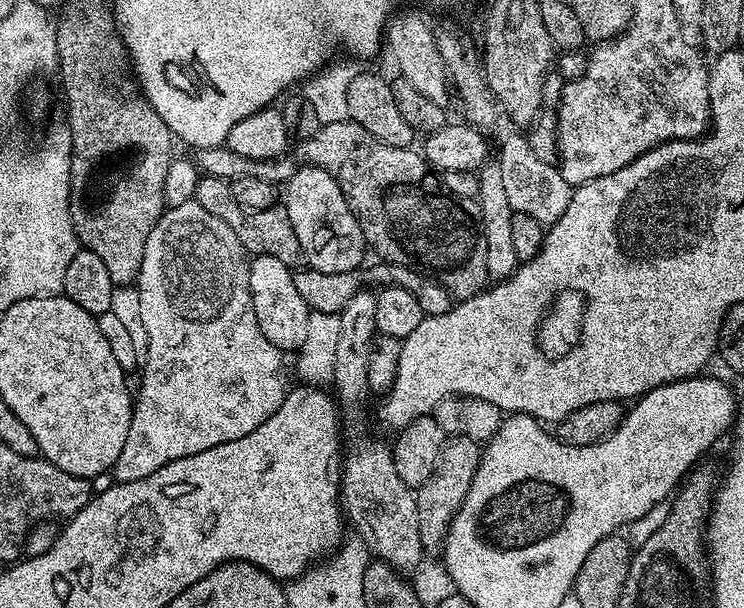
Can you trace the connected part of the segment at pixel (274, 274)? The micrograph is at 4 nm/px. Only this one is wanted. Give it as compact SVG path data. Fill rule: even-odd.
M252 256L250 270L250 294L254 302L254 318L262 326L262 334L285 354L295 353L306 342L306 322L310 309L294 286L293 269L287 268L278 258Z

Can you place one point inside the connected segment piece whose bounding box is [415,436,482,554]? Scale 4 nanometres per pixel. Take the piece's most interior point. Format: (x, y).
(438, 499)

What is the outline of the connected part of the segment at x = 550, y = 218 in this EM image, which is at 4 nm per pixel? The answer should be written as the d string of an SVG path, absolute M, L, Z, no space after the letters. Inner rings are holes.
M527 135L508 136L500 144L498 157L502 187L506 189L506 198L510 198L513 212L530 214L530 218L538 218L538 222L551 226L566 214L566 206L570 206L570 198L574 191L573 185L562 178L559 167L550 162L542 162L538 154L530 146Z

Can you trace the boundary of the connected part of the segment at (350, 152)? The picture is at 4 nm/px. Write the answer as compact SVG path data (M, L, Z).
M347 119L342 122L330 122L329 124L321 124L319 130L312 135L309 140L301 140L291 149L290 154L285 154L274 158L273 160L251 160L250 158L242 158L242 154L234 154L234 150L230 150L226 146L219 148L202 148L195 153L195 163L198 165L201 173L206 176L213 176L214 178L222 178L229 182L237 180L238 178L258 177L266 178L271 184L279 185L281 182L287 182L296 172L298 166L315 166L324 168L327 172L335 176L338 186L342 190L342 194L348 203L348 209L354 214L354 218L358 222L358 226L364 235L364 243L369 249L372 248L380 255L381 261L390 264L401 264L407 268L415 268L421 273L427 274L432 279L439 282L452 296L453 301L459 302L461 300L469 300L472 296L477 296L479 292L483 292L485 288L489 287L490 281L488 279L488 271L486 270L486 238L484 237L484 230L480 227L480 205L473 197L470 196L454 196L447 188L444 187L441 177L430 167L427 160L419 151L414 152L411 147L399 148L398 146L390 146L384 144L380 140L376 140L371 136L367 130L358 125L352 119Z

